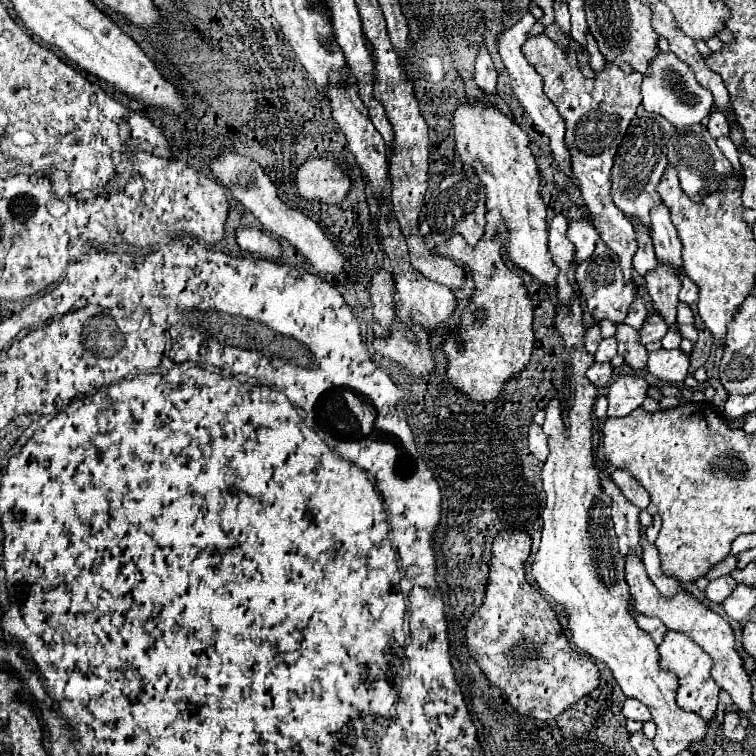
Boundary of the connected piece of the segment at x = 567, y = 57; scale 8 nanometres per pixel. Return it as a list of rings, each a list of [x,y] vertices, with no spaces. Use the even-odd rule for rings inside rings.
[[[547,34],[529,36],[527,42],[523,44],[525,58],[535,66],[535,70],[545,80],[547,98],[557,106],[559,116],[565,120],[565,146],[571,154],[571,170],[581,186],[583,200],[591,216],[597,216],[597,224],[601,224],[603,242],[619,256],[625,280],[631,280],[633,278],[631,258],[633,252],[637,250],[635,230],[627,220],[627,216],[613,204],[611,168],[619,142],[623,140],[625,130],[641,104],[639,84],[643,80],[643,74],[623,72],[617,64],[605,62],[603,70],[595,72],[593,78],[585,78],[577,60],[577,54],[581,50],[583,46],[577,44],[577,40],[573,38],[569,38],[567,46],[561,46]]]

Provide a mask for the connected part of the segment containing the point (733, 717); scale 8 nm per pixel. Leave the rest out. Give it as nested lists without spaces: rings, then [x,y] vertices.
[[[729,712],[729,714],[725,714],[721,730],[723,730],[723,736],[725,736],[727,740],[743,742],[743,738],[745,738],[745,726],[741,724],[741,718],[739,718],[737,712]]]

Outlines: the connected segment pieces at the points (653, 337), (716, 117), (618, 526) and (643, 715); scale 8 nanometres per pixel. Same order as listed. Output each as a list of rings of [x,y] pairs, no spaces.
[[[655,312],[651,318],[647,318],[647,322],[643,324],[643,328],[639,330],[641,332],[641,342],[643,344],[649,344],[649,342],[657,342],[661,340],[665,334],[667,334],[669,326],[665,320],[661,320],[661,314]]]
[[[715,110],[715,112],[711,114],[711,118],[709,118],[707,130],[709,130],[709,134],[711,134],[713,138],[729,134],[729,122],[727,122],[725,114],[723,114],[723,112],[719,112],[719,110]]]
[[[603,472],[601,474],[603,478],[603,486],[605,486],[605,492],[609,492],[611,500],[613,500],[613,522],[615,522],[615,532],[617,532],[617,538],[619,538],[619,552],[621,556],[629,556],[629,554],[635,554],[637,558],[641,558],[641,544],[639,544],[639,512],[641,508],[629,504],[625,500],[625,496],[619,492],[619,488],[613,484],[613,480]]]
[[[627,698],[625,702],[623,702],[623,716],[627,718],[627,720],[639,720],[639,722],[647,722],[647,720],[651,720],[651,716],[649,716],[649,710],[645,708],[645,704],[641,704],[639,700],[633,700],[633,698]]]

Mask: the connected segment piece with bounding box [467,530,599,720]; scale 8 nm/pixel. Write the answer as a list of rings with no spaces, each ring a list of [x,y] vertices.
[[[517,530],[501,532],[495,538],[485,602],[467,624],[467,648],[471,658],[487,676],[487,680],[505,692],[507,702],[517,710],[517,714],[531,716],[537,720],[551,720],[557,714],[561,714],[565,708],[569,708],[573,702],[577,702],[581,696],[597,688],[599,670],[593,660],[571,648],[571,644],[563,636],[559,622],[555,620],[555,612],[551,604],[527,582],[525,562],[529,554],[531,554],[531,538],[525,532],[517,532]]]

